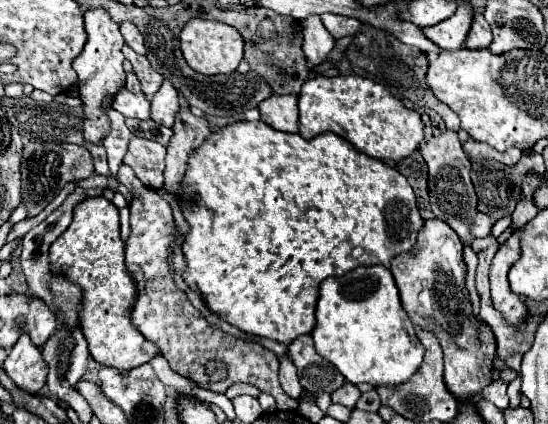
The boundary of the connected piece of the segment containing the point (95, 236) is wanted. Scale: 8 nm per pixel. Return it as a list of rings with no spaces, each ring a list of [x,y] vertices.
[[[96,196],[74,208],[72,224],[50,246],[50,272],[62,274],[66,280],[82,288],[80,328],[88,342],[90,356],[98,364],[132,370],[160,354],[158,348],[142,338],[130,322],[130,312],[136,302],[136,286],[124,266],[124,240],[120,238],[118,208],[110,200]]]

